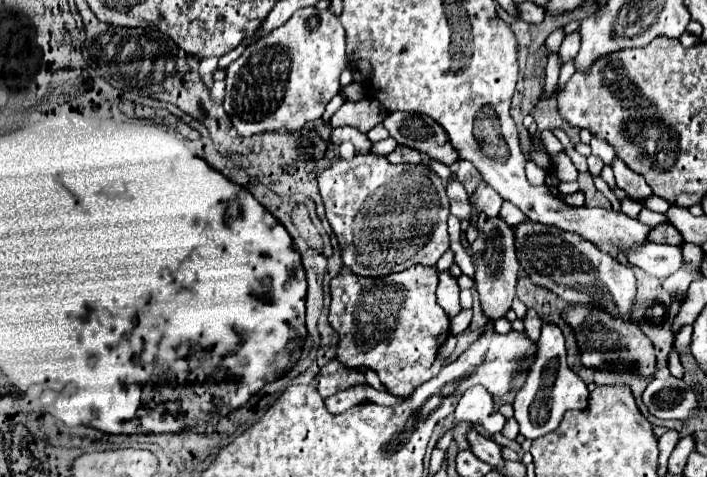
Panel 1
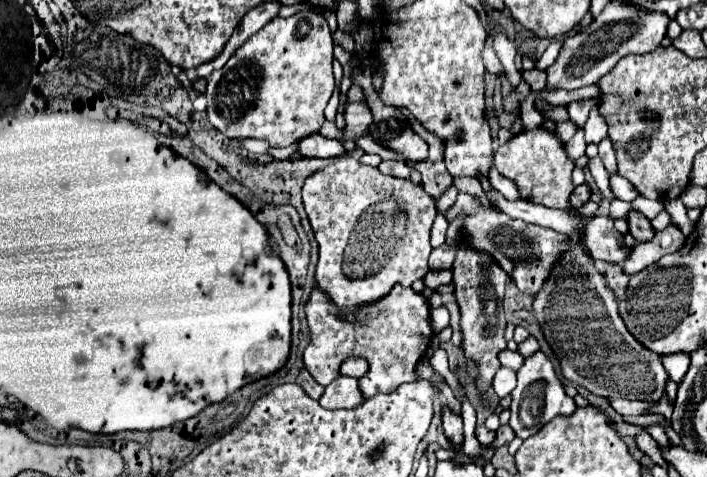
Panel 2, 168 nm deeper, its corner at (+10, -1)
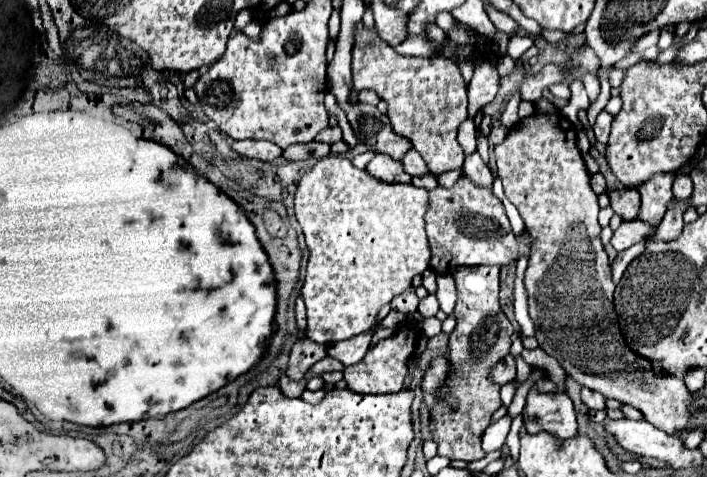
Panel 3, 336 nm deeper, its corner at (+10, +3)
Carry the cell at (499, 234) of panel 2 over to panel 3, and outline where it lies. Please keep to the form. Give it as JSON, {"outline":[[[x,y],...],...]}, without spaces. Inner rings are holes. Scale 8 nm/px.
{"outline":[[[461,176],[451,188],[437,186],[429,190],[425,232],[431,250],[429,268],[437,274],[453,274],[457,266],[507,266],[517,260],[519,254],[529,254],[529,234],[525,232],[517,238],[511,232],[505,208],[501,200],[495,198],[493,190],[473,184],[467,176]]]}

